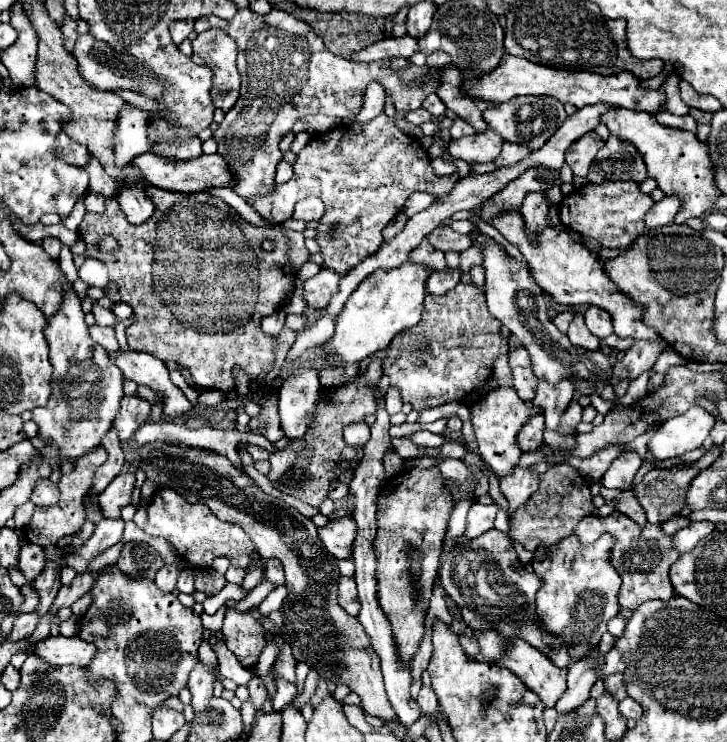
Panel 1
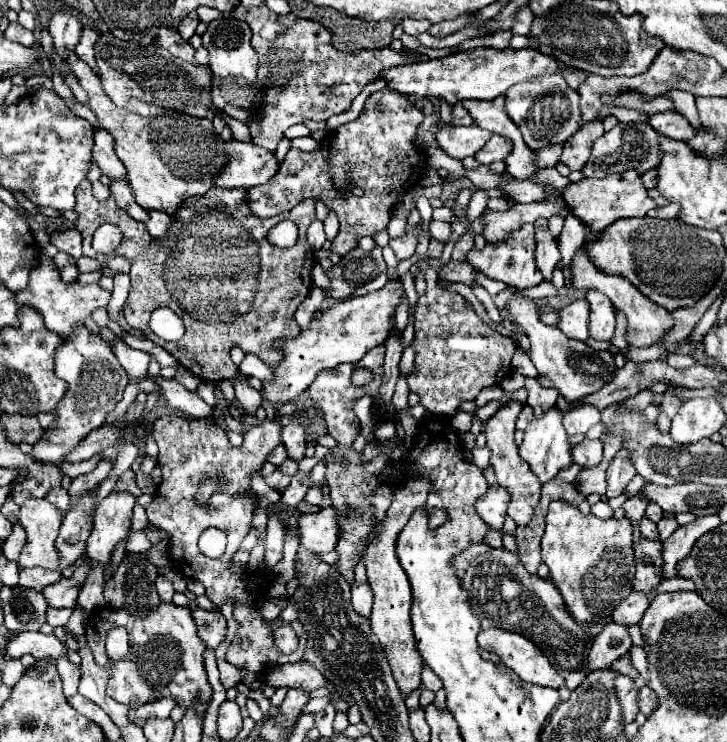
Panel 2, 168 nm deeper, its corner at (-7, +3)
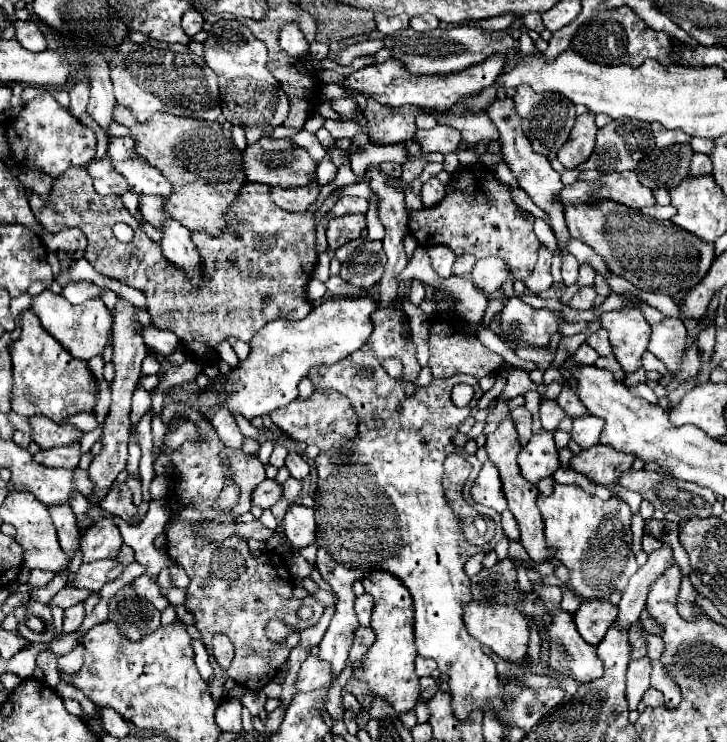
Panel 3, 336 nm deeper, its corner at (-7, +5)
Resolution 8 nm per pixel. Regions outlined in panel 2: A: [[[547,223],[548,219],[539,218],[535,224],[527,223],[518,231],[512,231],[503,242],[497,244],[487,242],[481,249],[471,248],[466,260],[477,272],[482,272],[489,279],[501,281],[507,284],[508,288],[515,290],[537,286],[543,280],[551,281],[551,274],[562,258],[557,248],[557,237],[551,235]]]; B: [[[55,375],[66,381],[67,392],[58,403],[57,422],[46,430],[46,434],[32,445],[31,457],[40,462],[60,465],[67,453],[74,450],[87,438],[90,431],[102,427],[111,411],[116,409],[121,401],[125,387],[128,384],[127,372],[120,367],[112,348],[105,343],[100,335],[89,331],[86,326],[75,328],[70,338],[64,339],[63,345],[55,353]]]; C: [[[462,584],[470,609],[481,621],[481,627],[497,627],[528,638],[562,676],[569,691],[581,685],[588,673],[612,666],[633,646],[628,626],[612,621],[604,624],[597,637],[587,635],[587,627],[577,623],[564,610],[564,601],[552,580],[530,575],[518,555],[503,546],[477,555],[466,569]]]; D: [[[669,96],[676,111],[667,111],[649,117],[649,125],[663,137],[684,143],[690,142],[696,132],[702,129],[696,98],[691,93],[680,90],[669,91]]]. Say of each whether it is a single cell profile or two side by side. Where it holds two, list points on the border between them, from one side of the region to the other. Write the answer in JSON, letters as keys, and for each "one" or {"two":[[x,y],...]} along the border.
{"A":{"two":[[534,224],[534,258],[536,267],[543,279]]},"B":"one","C":{"two":[[592,638],[587,652],[587,670],[589,672]]},"D":{"two":[[675,111],[678,111],[686,119],[695,132]]}}

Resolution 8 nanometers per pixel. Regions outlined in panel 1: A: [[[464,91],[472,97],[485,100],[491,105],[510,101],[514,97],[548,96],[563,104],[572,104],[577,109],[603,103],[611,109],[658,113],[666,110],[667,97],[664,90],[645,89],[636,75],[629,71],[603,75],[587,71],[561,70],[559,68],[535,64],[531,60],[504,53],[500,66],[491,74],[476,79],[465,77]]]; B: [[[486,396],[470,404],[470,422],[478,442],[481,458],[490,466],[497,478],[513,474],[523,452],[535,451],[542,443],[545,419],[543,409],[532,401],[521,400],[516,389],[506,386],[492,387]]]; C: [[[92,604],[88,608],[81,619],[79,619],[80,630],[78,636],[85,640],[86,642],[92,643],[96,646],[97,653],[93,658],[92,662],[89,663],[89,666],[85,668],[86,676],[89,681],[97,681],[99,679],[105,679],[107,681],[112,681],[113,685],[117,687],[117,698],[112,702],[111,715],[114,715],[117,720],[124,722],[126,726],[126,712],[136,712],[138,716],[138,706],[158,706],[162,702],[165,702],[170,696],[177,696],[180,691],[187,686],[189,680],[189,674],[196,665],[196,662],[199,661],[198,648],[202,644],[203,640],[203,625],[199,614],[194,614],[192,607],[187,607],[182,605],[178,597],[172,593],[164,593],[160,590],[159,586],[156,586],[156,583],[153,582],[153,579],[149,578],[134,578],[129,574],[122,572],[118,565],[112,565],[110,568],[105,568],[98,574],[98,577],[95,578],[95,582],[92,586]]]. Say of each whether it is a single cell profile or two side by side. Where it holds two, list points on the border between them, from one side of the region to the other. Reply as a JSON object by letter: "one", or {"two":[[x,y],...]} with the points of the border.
{"A":"one","B":{"two":[[542,414],[535,414],[517,432],[515,440],[522,452]]},"C":"one"}

